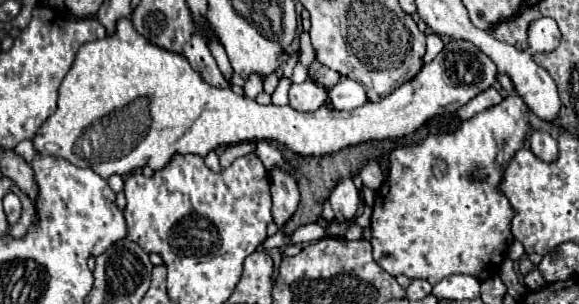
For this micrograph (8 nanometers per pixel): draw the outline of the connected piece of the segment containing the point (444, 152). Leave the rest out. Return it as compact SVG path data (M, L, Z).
M508 95L496 107L490 107L462 127L448 135L428 135L422 143L410 147L396 147L390 153L390 173L384 185L376 193L372 209L372 247L374 261L390 275L406 275L410 279L420 277L436 285L440 279L464 273L478 281L486 281L498 275L500 265L514 241L510 233L510 219L514 215L508 199L496 191L502 171L508 167L512 155L524 145L528 131L528 113L520 95Z

